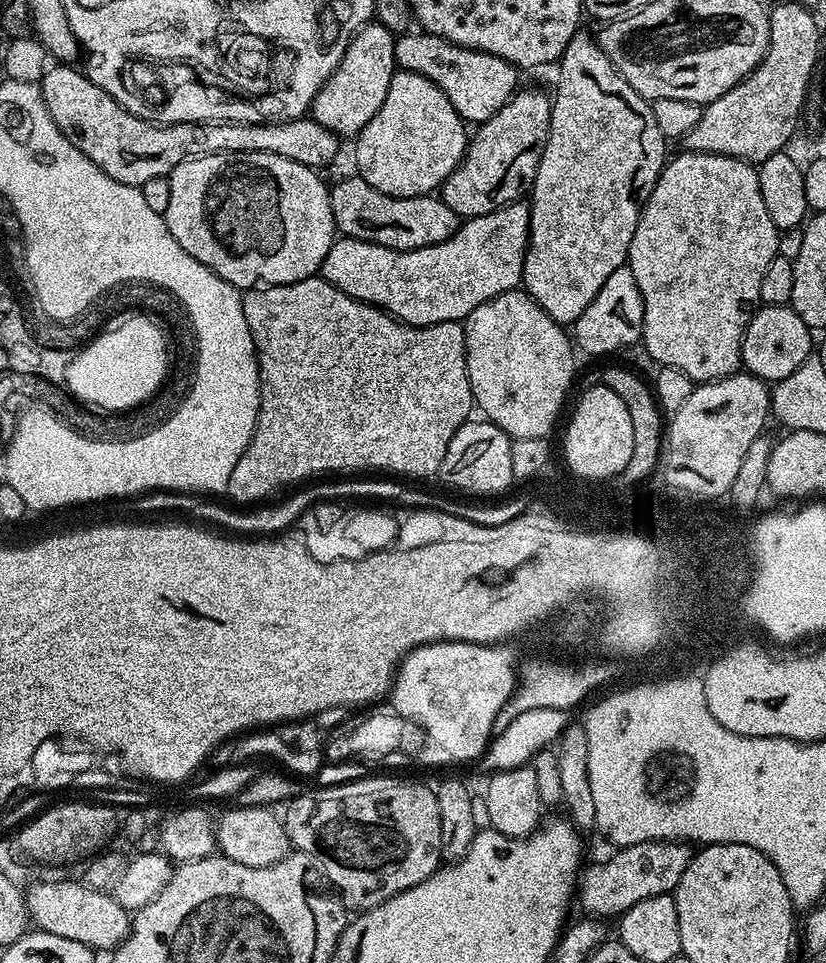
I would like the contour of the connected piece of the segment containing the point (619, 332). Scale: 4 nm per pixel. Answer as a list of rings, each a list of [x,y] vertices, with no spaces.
[[[622,267],[614,270],[602,290],[582,310],[582,314],[574,325],[574,344],[581,353],[588,356],[604,356],[607,352],[619,353],[626,346],[641,343],[644,334],[644,303],[638,290],[638,282],[634,282],[634,274],[629,268]]]

